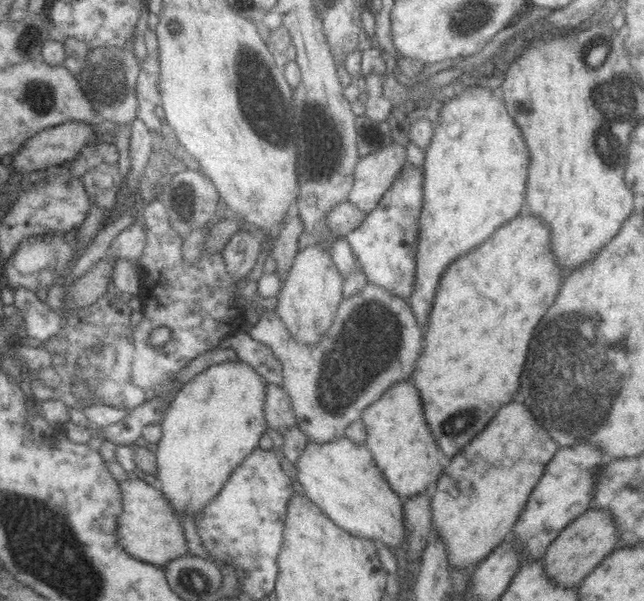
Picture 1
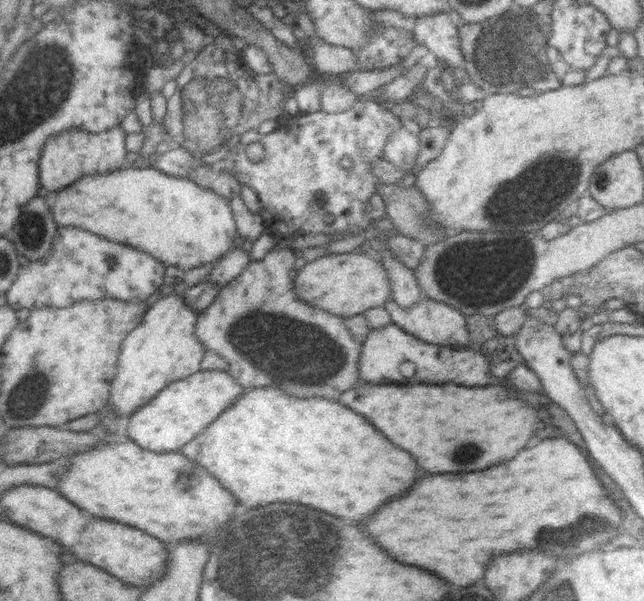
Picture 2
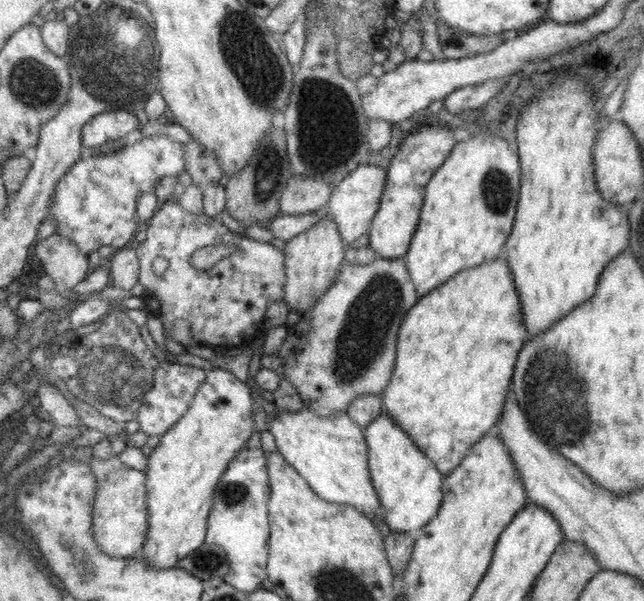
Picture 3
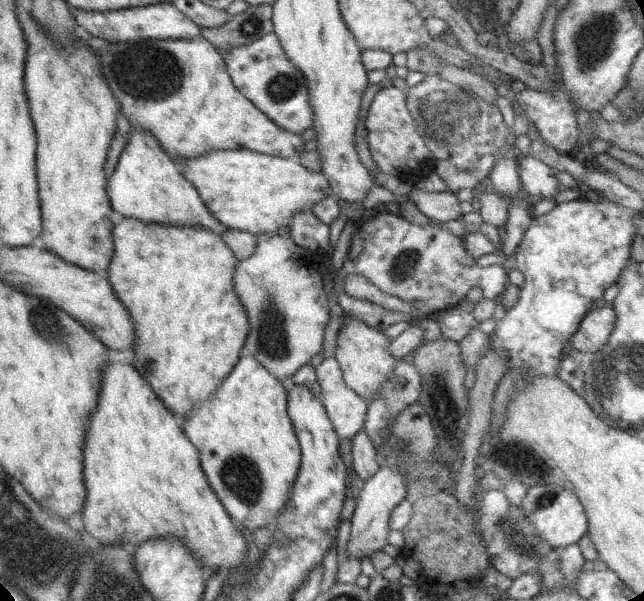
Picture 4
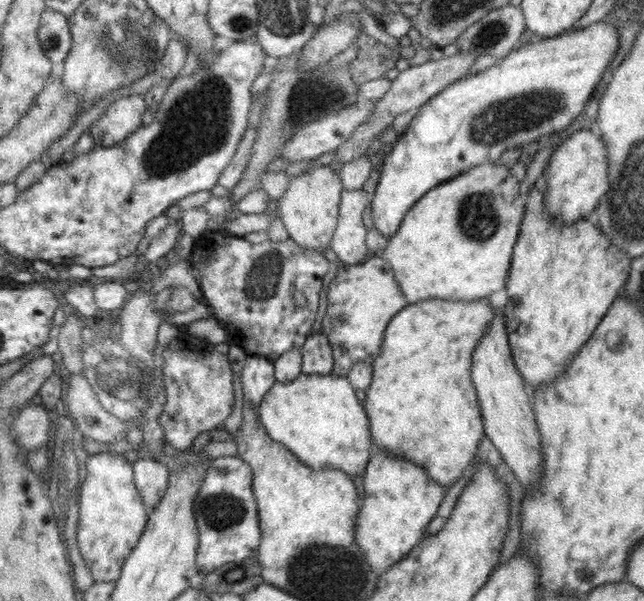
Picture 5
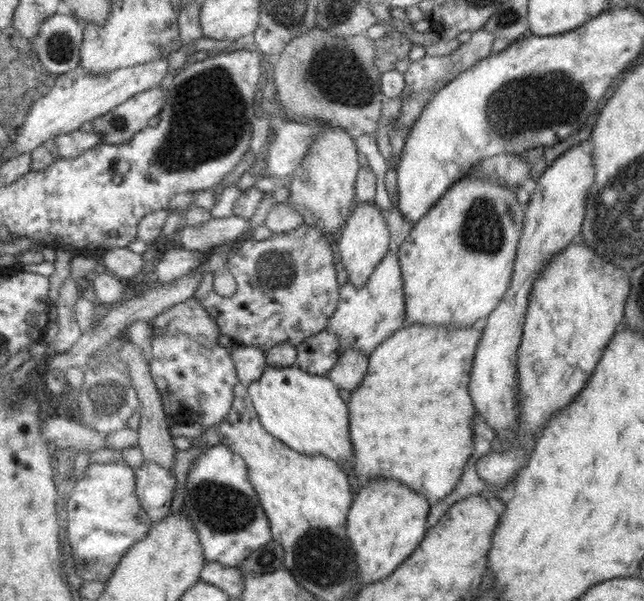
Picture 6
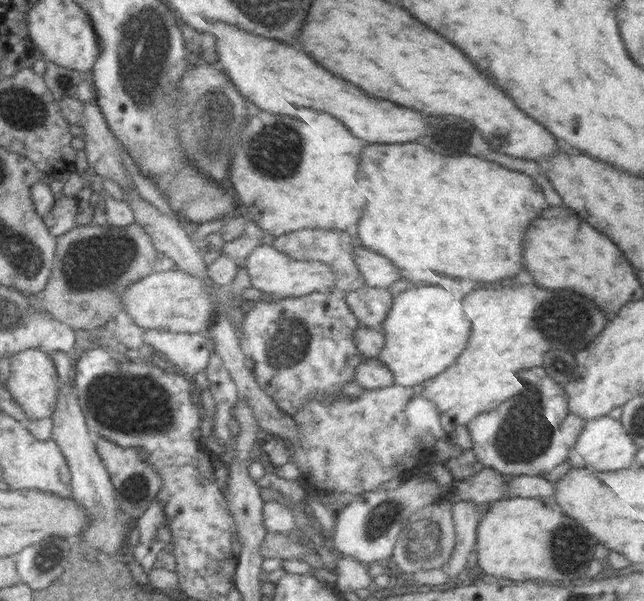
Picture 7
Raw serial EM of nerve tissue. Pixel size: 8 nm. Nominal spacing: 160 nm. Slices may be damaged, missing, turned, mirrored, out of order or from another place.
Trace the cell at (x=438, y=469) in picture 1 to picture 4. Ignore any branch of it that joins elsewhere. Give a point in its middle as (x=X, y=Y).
(x=150, y=185)

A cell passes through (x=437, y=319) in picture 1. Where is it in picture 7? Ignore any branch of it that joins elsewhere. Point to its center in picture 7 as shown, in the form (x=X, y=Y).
(x=460, y=216)

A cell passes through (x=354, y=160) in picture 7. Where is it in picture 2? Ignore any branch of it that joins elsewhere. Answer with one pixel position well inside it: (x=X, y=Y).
(x=450, y=429)

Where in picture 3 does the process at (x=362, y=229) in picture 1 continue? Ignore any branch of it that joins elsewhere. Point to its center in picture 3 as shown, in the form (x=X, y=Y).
(x=392, y=229)

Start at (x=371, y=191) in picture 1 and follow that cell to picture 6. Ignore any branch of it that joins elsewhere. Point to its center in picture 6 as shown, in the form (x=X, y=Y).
(x=364, y=241)

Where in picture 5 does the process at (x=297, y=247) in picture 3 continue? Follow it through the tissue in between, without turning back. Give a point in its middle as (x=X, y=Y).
(x=308, y=212)

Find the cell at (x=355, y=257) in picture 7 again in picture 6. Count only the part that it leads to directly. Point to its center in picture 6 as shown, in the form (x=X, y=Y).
(x=349, y=368)

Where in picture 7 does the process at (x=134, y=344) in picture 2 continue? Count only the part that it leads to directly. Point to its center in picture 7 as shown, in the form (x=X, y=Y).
(x=428, y=329)

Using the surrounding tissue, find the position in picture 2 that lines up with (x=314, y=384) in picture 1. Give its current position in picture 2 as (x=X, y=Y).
(x=239, y=311)

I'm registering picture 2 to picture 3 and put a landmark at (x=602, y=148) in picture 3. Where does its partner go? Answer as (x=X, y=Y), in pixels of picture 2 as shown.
(x=525, y=540)

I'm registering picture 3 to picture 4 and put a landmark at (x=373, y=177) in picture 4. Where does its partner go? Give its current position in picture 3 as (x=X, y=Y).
(x=210, y=375)

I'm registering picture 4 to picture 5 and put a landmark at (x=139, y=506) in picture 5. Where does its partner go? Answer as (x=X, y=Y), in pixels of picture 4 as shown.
(x=361, y=32)

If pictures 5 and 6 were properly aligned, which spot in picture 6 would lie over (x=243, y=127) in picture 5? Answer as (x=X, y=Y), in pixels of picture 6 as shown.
(x=248, y=128)

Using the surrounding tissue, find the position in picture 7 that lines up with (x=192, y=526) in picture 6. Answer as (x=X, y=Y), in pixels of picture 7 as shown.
(x=540, y=459)

